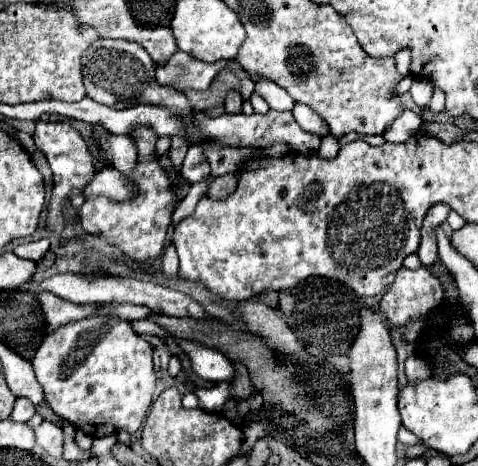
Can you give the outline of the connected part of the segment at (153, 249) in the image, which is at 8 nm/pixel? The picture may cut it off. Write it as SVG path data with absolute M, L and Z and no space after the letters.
M137 126L129 136L133 138L137 148L137 166L135 170L127 172L125 178L133 186L135 194L123 202L117 202L107 196L97 196L81 206L79 216L81 226L87 234L99 236L107 244L121 248L121 252L135 262L147 262L163 250L165 234L171 224L171 216L177 208L179 196L173 192L173 182L169 180L165 168L159 164L159 156L155 152L155 130L151 126Z

